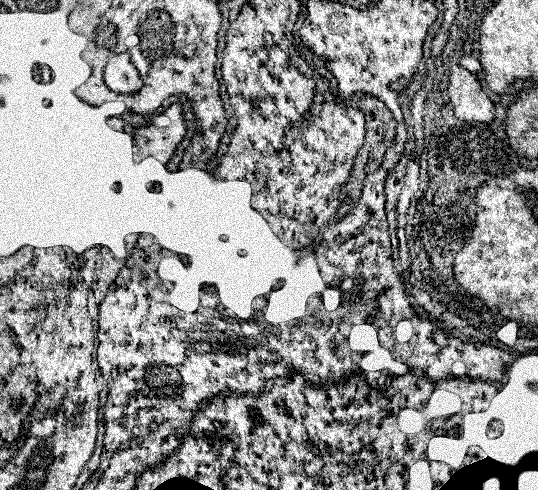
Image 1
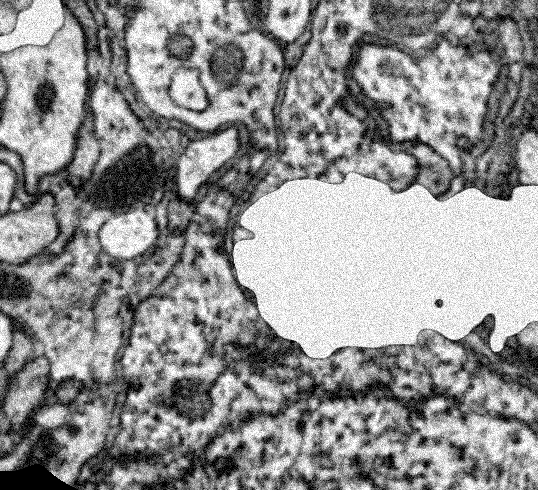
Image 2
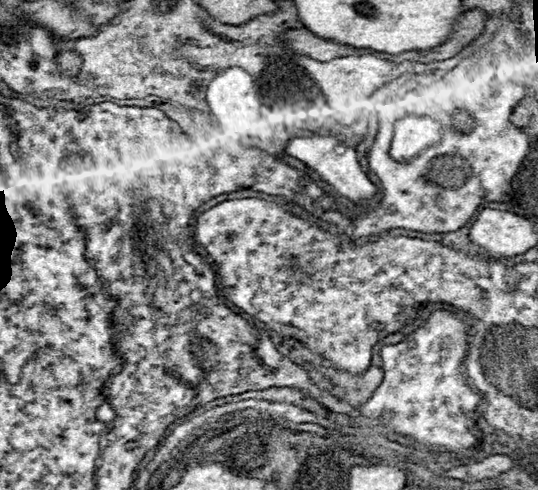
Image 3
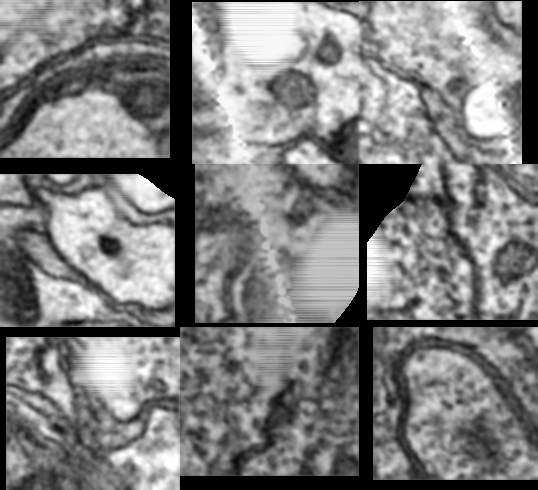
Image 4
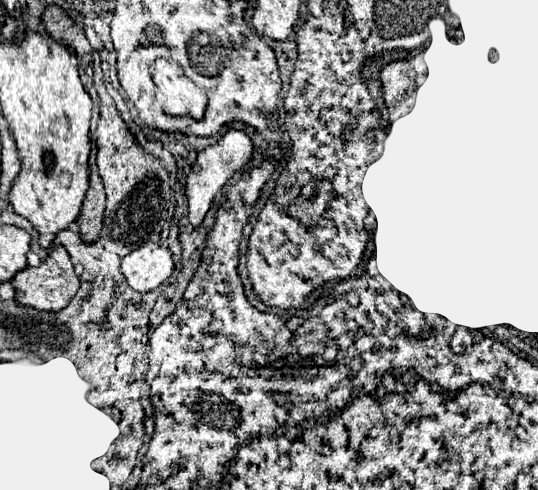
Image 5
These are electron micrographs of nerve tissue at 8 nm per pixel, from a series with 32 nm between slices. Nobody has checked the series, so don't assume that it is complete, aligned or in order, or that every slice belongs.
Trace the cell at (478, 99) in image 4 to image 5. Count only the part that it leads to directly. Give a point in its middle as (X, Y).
(147, 268)

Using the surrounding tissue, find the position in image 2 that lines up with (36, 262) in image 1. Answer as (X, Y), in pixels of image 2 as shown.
(68, 270)

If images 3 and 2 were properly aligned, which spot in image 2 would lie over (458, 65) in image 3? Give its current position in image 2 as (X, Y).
(102, 14)

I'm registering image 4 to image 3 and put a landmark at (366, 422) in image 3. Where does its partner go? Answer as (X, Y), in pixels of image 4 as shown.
(107, 466)

